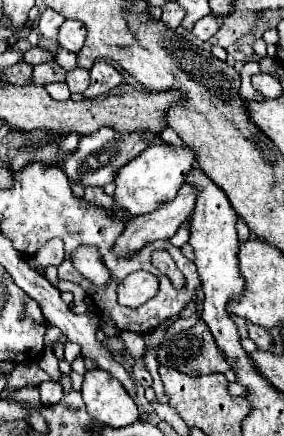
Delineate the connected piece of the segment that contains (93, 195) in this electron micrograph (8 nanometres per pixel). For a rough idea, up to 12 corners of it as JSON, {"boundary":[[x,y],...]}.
{"boundary":[[85,188],[85,200],[113,211],[113,196],[107,196],[103,188]]}

